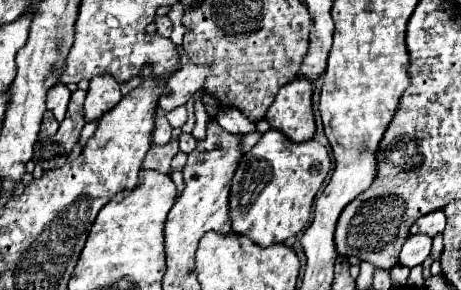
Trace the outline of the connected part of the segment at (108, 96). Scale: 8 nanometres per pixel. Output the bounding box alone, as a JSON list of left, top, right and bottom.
[84,74,122,120]

